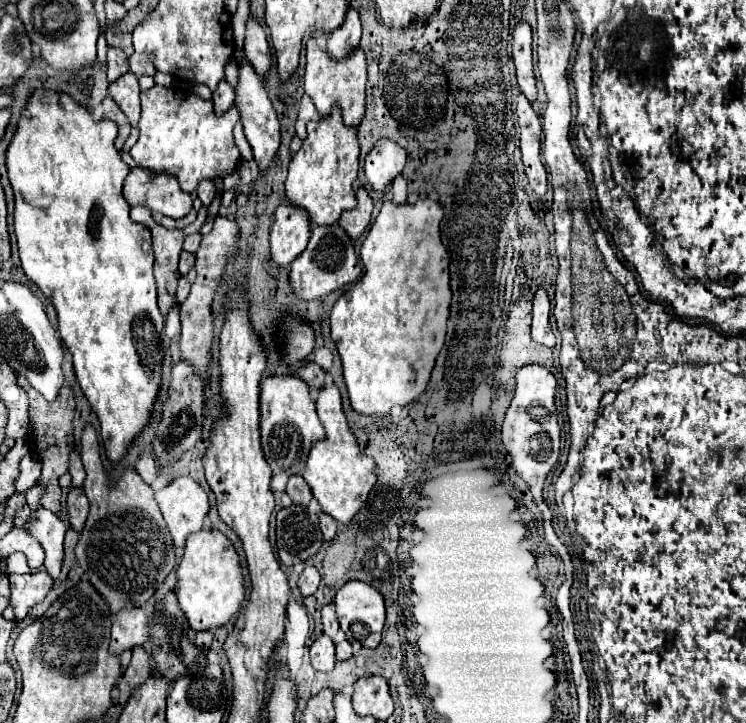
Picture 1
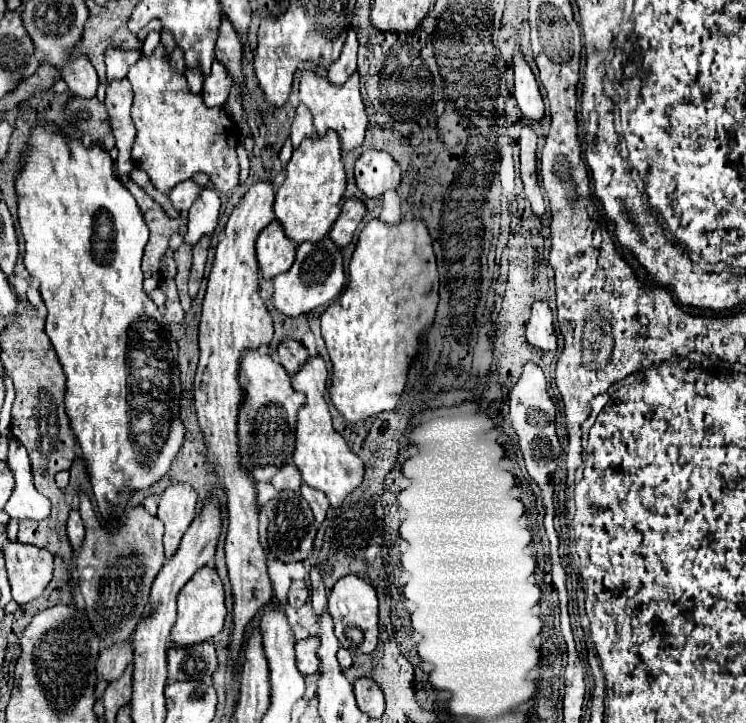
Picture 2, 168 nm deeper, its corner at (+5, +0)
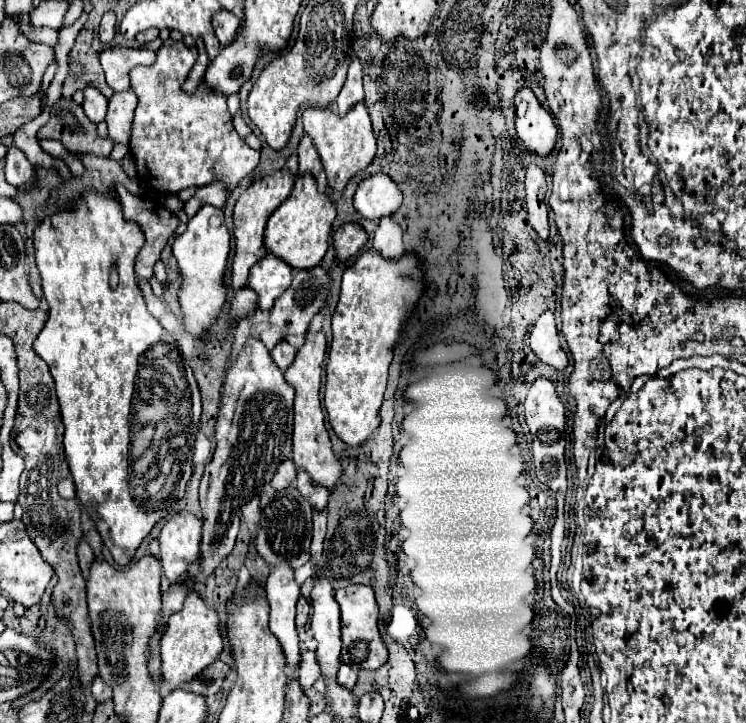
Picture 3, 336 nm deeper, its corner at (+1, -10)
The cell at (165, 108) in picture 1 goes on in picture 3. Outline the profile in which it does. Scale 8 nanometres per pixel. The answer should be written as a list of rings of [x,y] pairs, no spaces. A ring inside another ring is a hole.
[[[167,39],[163,47],[157,51],[155,67],[135,67],[131,71],[131,89],[139,97],[139,105],[135,109],[129,147],[137,165],[137,179],[143,185],[149,185],[161,193],[175,195],[181,189],[203,187],[213,181],[223,181],[231,191],[259,163],[259,151],[247,147],[233,127],[231,113],[227,109],[227,95],[219,95],[217,91],[209,89],[203,83],[191,95],[181,89],[195,61],[197,61],[197,47],[185,47],[183,41]]]

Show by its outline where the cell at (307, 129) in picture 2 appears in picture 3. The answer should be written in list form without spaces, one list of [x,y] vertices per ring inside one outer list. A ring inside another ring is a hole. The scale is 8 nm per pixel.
[[[303,135],[297,155],[299,155],[299,175],[311,173],[317,179],[321,173],[321,161],[319,161],[319,155],[317,155],[313,143],[309,141],[309,135]]]

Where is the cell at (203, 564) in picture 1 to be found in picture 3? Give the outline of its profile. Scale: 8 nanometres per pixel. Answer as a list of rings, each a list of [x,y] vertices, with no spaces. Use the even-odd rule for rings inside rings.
[[[189,593],[183,603],[183,609],[169,617],[167,633],[161,639],[163,679],[171,685],[171,689],[177,689],[179,685],[193,681],[205,667],[219,659],[221,649],[223,639],[217,627],[217,611],[213,607],[207,607],[199,595]]]

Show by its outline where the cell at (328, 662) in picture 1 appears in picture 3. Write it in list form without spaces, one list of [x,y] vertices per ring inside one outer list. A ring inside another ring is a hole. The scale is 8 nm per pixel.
[[[303,651],[301,653],[301,663],[299,663],[299,683],[303,689],[309,689],[317,679],[321,677],[317,659],[313,651]]]

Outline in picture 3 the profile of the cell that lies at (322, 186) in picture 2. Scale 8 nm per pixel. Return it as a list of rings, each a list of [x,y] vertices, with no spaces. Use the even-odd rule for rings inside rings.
[[[297,175],[293,193],[283,201],[281,207],[269,217],[263,243],[273,255],[279,255],[291,269],[317,267],[329,247],[329,233],[335,219],[335,203],[329,201],[327,193],[319,193],[317,183],[311,175]]]

